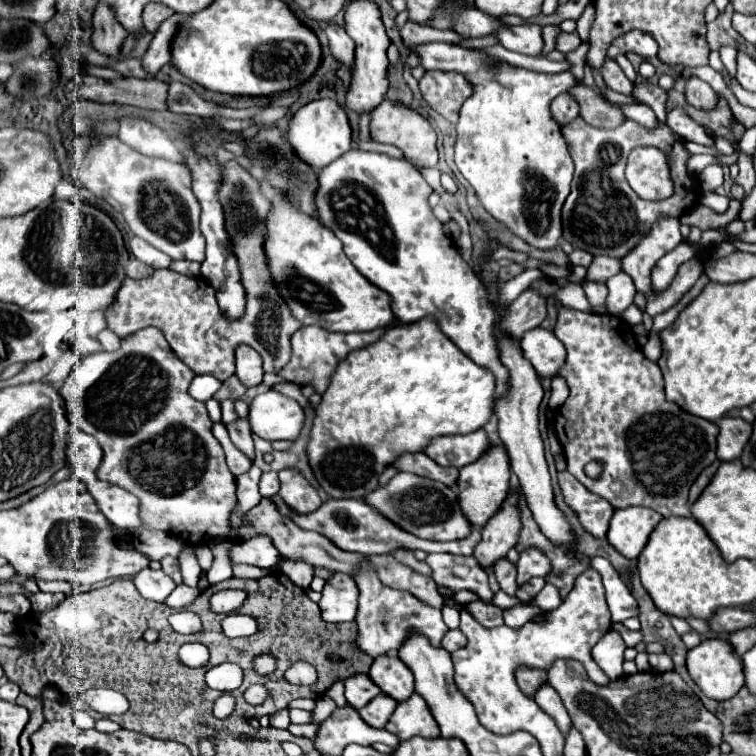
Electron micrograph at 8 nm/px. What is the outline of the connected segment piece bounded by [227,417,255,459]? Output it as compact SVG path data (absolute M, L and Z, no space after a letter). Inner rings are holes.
M237 417L233 423L227 423L227 431L229 431L229 435L231 435L231 441L233 441L245 455L251 455L251 459L253 459L255 453L253 453L253 437L251 437L249 421Z

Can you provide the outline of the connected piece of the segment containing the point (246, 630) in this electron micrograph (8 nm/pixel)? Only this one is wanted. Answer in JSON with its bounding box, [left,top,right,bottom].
[223,615,255,639]

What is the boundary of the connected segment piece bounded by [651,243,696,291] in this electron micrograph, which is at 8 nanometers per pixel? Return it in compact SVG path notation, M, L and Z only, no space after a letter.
M681 243L681 245L675 247L673 251L665 253L665 255L657 261L657 265L653 267L653 271L651 271L653 289L655 289L655 291L667 289L669 283L673 281L677 269L679 269L679 265L685 263L685 261L689 261L689 259L693 259L695 255L696 252L693 247L689 247L687 243Z

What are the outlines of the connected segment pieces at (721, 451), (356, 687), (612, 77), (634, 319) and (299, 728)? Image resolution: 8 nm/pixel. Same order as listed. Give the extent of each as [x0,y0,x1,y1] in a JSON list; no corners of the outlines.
[[717,417,753,461],[345,675,381,709],[601,59,633,95],[622,305,643,327],[287,723,319,739]]

